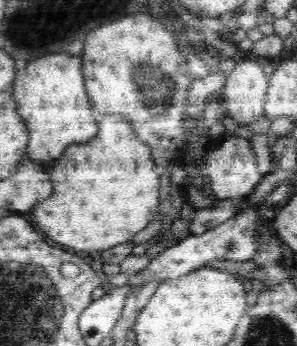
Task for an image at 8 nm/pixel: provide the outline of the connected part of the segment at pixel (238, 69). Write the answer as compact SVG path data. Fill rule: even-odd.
M237 61L221 89L221 104L227 115L245 126L265 116L269 79L257 61Z

